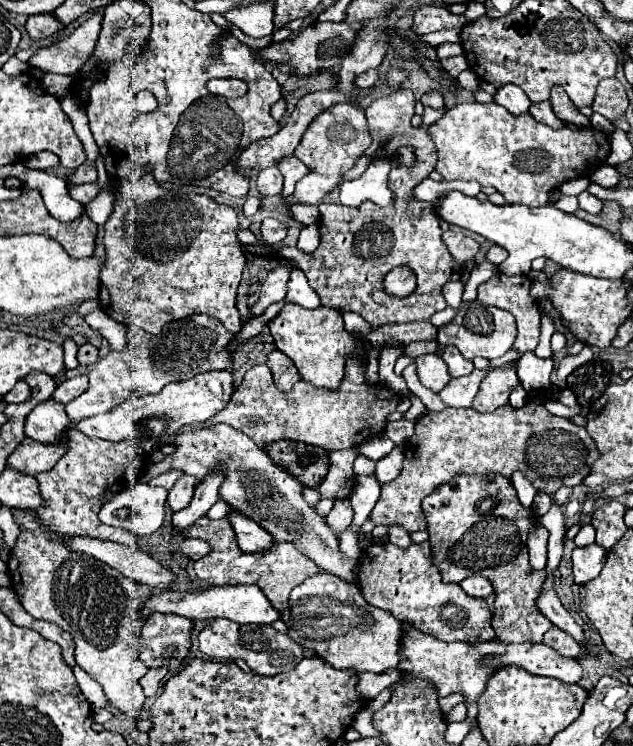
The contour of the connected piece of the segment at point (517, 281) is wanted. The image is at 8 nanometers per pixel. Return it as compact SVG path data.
M495 274L491 280L479 284L477 300L483 304L493 304L515 316L517 322L517 340L515 348L519 354L535 350L539 342L539 322L541 312L539 304L529 296L529 278L527 276L505 276Z

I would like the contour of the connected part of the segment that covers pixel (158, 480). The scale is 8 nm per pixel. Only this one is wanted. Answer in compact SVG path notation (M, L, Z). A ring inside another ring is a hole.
M167 470L167 472L163 472L163 474L159 474L159 476L155 476L149 484L153 484L153 486L163 486L163 488L171 488L173 486L173 482L175 480L179 480L183 476L183 472L181 470Z

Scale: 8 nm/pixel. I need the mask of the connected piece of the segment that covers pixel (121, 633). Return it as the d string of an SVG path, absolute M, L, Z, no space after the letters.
M21 530L19 542L9 558L9 574L13 588L21 594L23 608L41 620L55 622L63 630L67 630L75 640L75 658L77 664L83 666L105 690L109 702L121 710L131 724L139 720L139 712L145 700L145 694L141 690L141 676L145 676L147 666L139 658L139 638L141 638L141 626L143 620L139 618L139 612L145 606L145 600L151 596L151 586L135 582L133 578L127 578L125 574L117 572L115 568L109 568L107 564L87 556L77 554L65 548L59 540L49 540L45 530L43 534L27 534L27 530Z

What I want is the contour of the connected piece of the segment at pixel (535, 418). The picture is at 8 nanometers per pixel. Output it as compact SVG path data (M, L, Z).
M531 394L525 406L513 408L505 404L491 414L481 414L471 408L425 412L415 422L413 440L409 438L405 446L401 474L393 482L381 486L381 496L369 520L373 520L375 526L395 524L407 532L425 530L427 522L421 510L421 500L437 486L461 474L477 474L485 478L501 474L511 478L515 472L523 472L537 492L549 496L561 486L579 486L591 472L593 464L601 458L601 452L583 426L577 426L569 418L553 416L545 408L545 400L547 398L539 394Z

